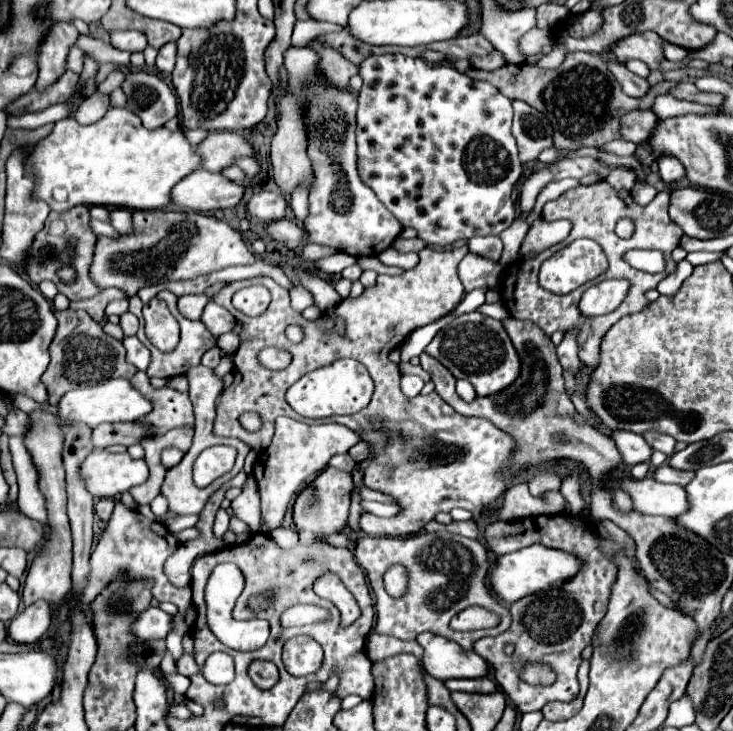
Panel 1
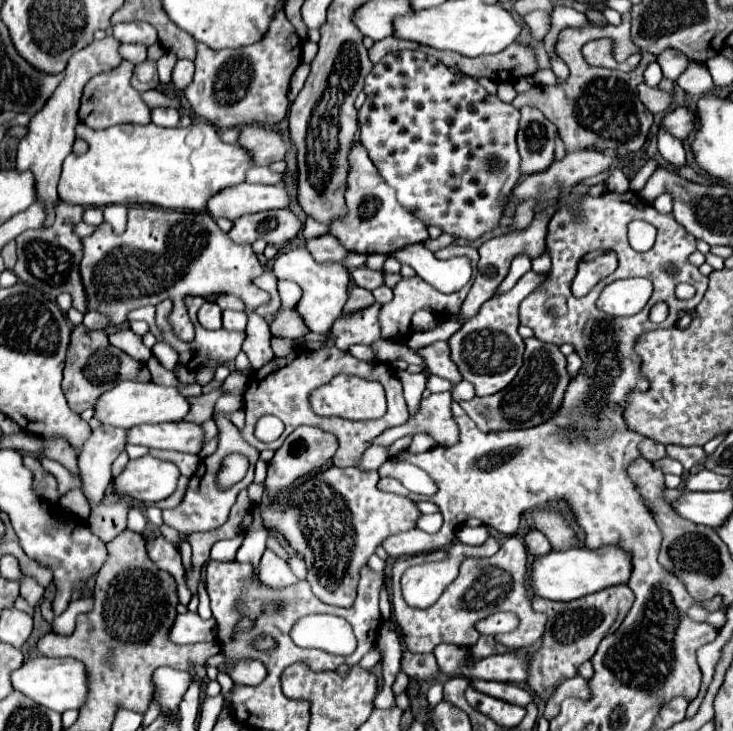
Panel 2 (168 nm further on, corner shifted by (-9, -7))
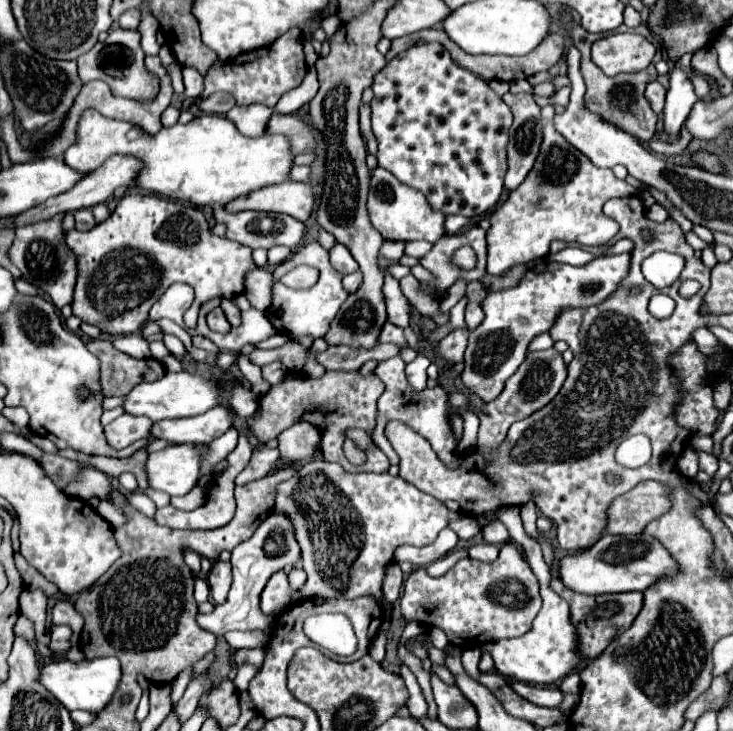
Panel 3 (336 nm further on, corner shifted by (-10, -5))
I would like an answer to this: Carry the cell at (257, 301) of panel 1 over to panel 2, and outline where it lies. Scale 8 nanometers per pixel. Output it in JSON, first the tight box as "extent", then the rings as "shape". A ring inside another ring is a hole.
{"extent":[81,206,273,370],"shape":[[[131,206],[123,234],[115,234],[113,228],[103,222],[91,236],[81,238],[81,242],[81,276],[87,294],[87,306],[89,310],[105,314],[111,326],[125,324],[127,314],[135,308],[159,304],[171,298],[175,304],[171,316],[175,334],[181,340],[191,342],[195,332],[187,314],[185,296],[233,294],[251,306],[251,314],[247,314],[247,342],[243,344],[243,352],[251,360],[251,366],[259,370],[273,358],[273,350],[269,346],[269,326],[253,310],[269,300],[269,294],[251,282],[263,274],[263,266],[259,264],[251,246],[239,246],[231,242],[209,214],[187,214],[181,210],[165,210],[157,206]]]}

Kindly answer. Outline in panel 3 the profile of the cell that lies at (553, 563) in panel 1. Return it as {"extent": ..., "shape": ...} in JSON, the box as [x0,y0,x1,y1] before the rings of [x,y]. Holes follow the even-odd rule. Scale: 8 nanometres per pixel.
{"extent":[558,534,676,594],"shape":[[[606,534],[592,548],[576,554],[568,554],[558,564],[558,578],[566,588],[580,594],[612,594],[612,592],[632,592],[646,590],[654,580],[674,574],[676,564],[670,554],[658,544],[658,540],[642,534],[622,536]]]}

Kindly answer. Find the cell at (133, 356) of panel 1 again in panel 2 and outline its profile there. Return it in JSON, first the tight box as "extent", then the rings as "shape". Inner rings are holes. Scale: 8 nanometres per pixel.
{"extent":[153,342,179,370],"shape":[[[157,342],[153,346],[153,356],[159,358],[159,362],[167,368],[167,370],[173,370],[177,364],[179,364],[179,354],[165,342]]]}

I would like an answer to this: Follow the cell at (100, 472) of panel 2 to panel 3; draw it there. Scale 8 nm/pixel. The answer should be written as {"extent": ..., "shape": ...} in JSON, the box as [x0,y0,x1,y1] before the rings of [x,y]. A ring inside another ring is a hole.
{"extent":[104,414,152,450],"shape":[[[122,414],[120,418],[116,418],[114,422],[110,422],[104,428],[104,436],[114,450],[122,450],[140,438],[148,438],[150,424],[152,424],[152,420],[146,420],[146,416]]]}

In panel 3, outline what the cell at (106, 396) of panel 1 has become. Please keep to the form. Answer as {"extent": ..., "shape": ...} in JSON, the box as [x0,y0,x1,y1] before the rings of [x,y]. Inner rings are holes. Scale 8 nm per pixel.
{"extent":[124,372,222,422],"shape":[[[178,372],[178,374],[164,374],[156,382],[142,382],[136,384],[126,396],[124,396],[124,412],[132,416],[148,416],[152,422],[164,420],[164,418],[186,418],[202,414],[222,400],[222,390],[216,380],[206,380],[200,376],[194,376],[190,372]],[[214,382],[214,390],[212,390]]]}

